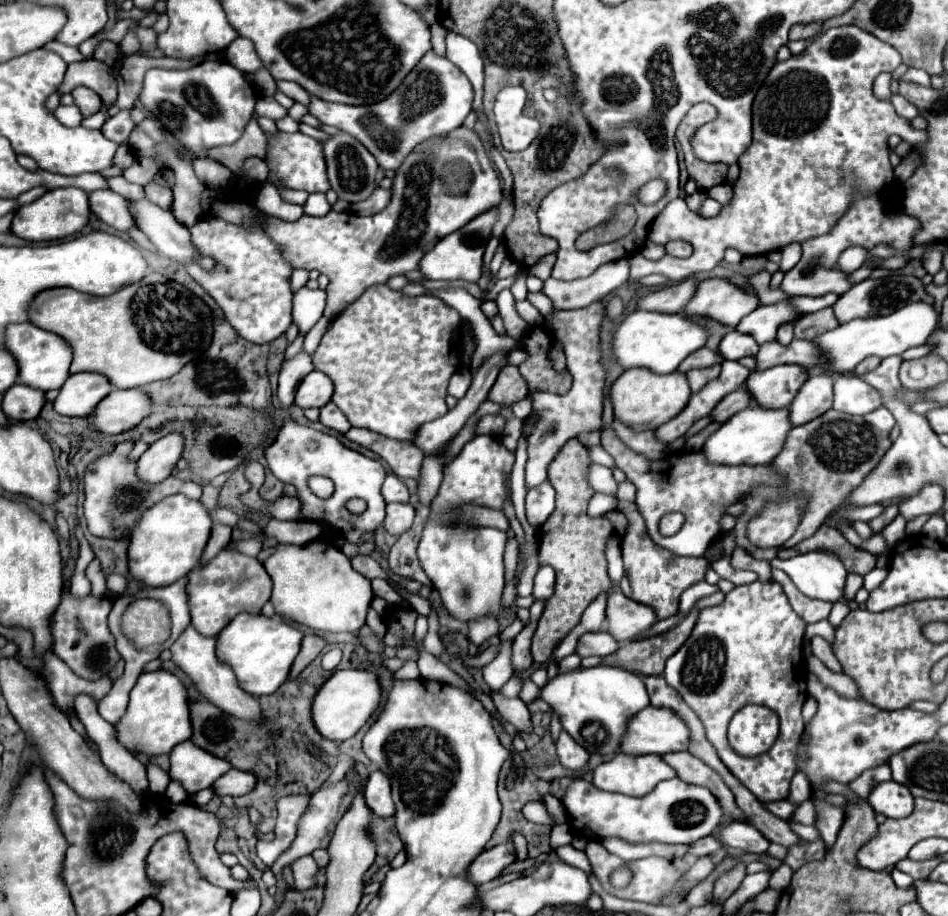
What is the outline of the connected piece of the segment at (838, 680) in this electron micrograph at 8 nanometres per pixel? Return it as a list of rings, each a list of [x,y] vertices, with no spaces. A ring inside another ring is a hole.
[[[810,656],[808,658],[808,670],[814,672],[822,684],[826,684],[828,688],[834,688],[836,692],[840,692],[842,696],[846,698],[860,698],[858,694],[858,688],[854,684],[852,678],[844,676],[844,674],[836,674],[836,672],[830,672],[816,656]]]

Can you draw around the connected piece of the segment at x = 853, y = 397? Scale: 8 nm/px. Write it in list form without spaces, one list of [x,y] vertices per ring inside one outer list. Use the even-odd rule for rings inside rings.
[[[838,376],[834,382],[834,410],[864,416],[882,406],[880,394],[856,376]]]

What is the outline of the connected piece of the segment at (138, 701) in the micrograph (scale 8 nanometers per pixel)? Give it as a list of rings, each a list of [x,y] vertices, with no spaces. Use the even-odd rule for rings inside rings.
[[[168,670],[144,672],[130,692],[128,710],[116,726],[116,732],[122,746],[130,752],[142,752],[146,756],[168,754],[176,744],[192,736],[186,686]]]

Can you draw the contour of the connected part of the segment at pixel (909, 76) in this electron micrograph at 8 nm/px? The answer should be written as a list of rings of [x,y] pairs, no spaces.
[[[908,68],[906,74],[900,80],[908,80],[908,82],[914,82],[914,84],[930,86],[930,76],[926,72],[922,72],[922,70],[916,70],[916,68]]]

